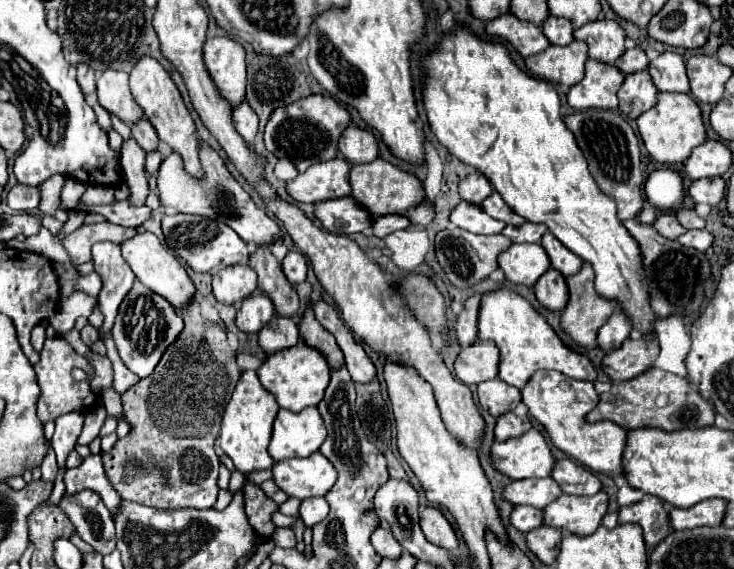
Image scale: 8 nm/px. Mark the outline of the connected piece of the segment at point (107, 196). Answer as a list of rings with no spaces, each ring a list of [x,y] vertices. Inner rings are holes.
[[[88,184],[84,196],[82,196],[82,202],[90,204],[90,206],[112,204],[114,202],[114,188],[99,184]]]

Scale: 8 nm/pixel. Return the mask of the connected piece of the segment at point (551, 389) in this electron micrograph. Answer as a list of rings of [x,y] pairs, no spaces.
[[[538,370],[522,388],[522,402],[528,406],[528,412],[544,426],[552,444],[566,456],[578,460],[594,472],[622,474],[620,458],[626,442],[626,430],[614,422],[584,422],[584,416],[598,402],[598,394],[592,382],[572,380],[552,370]]]

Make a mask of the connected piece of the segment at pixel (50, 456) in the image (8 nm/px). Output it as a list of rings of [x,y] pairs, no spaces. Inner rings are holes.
[[[50,447],[48,454],[44,457],[44,460],[41,464],[41,479],[44,481],[54,482],[57,475],[58,466],[56,461],[56,456],[53,449]]]

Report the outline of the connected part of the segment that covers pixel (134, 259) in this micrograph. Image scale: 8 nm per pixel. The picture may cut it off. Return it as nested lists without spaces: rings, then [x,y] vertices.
[[[152,232],[136,234],[136,236],[132,236],[130,240],[122,242],[120,248],[122,248],[124,260],[130,264],[132,272],[136,274],[136,278],[138,278],[146,288],[150,288],[150,290],[154,290],[156,294],[164,296],[178,312],[182,312],[184,304],[190,302],[190,298],[194,296],[196,288],[194,288],[192,280],[188,278],[184,266],[176,260],[176,256],[174,256],[172,252],[164,250],[162,244],[160,244],[160,240],[158,240]]]

